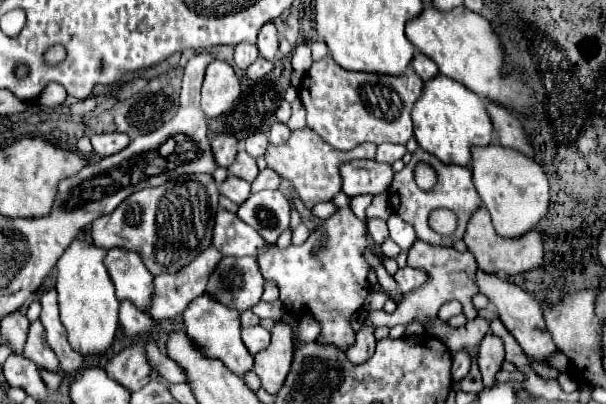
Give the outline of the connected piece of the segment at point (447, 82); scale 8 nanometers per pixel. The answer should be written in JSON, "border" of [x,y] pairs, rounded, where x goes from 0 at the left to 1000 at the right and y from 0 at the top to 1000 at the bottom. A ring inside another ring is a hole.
{"border":[[[724,183],[718,198],[705,198],[698,213],[698,238],[685,252],[678,277],[685,342],[691,361],[731,396],[734,406],[764,406],[774,411],[777,401],[777,356],[807,356],[810,351],[810,297],[800,277],[800,248],[767,218],[764,208]]]}

